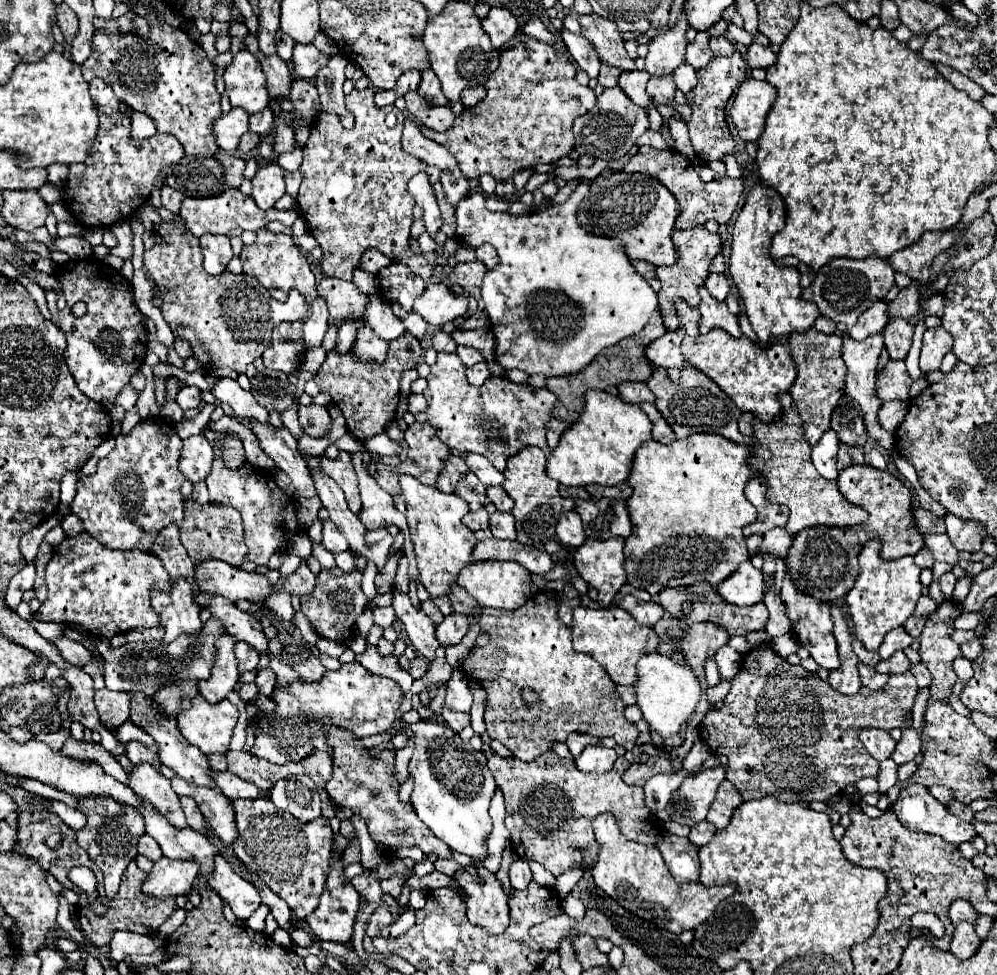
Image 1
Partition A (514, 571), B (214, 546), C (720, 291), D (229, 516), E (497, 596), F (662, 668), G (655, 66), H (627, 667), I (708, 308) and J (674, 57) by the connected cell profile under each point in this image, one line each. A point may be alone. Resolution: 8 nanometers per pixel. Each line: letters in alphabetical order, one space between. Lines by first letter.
A E
B D
C
F
G J
H
I

